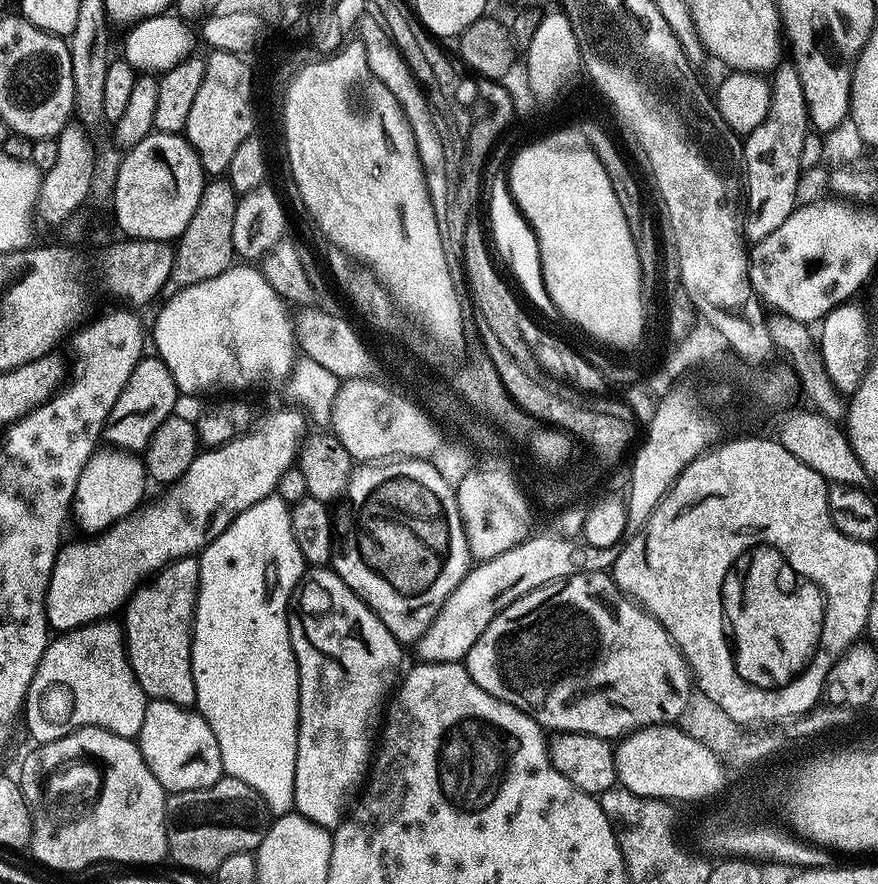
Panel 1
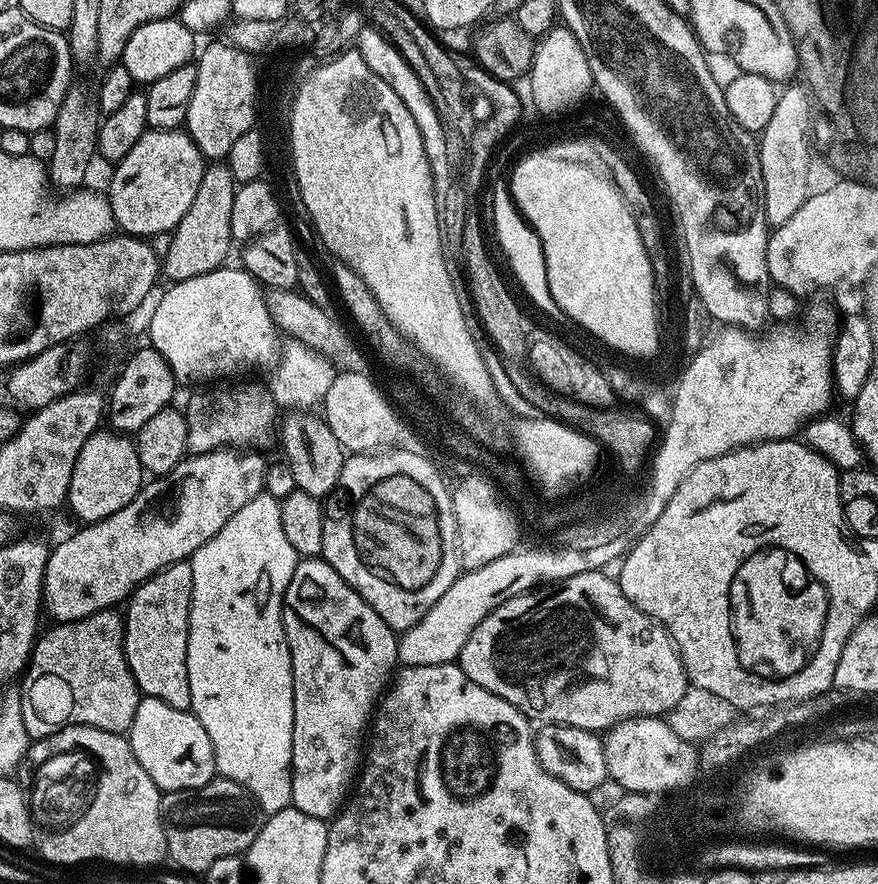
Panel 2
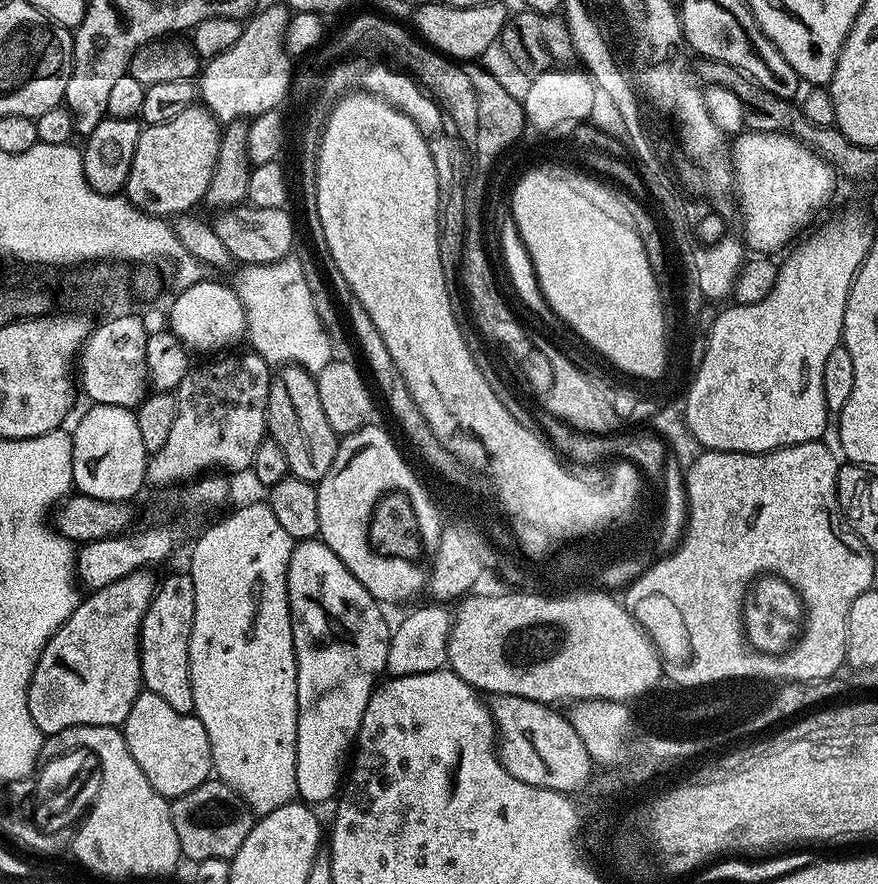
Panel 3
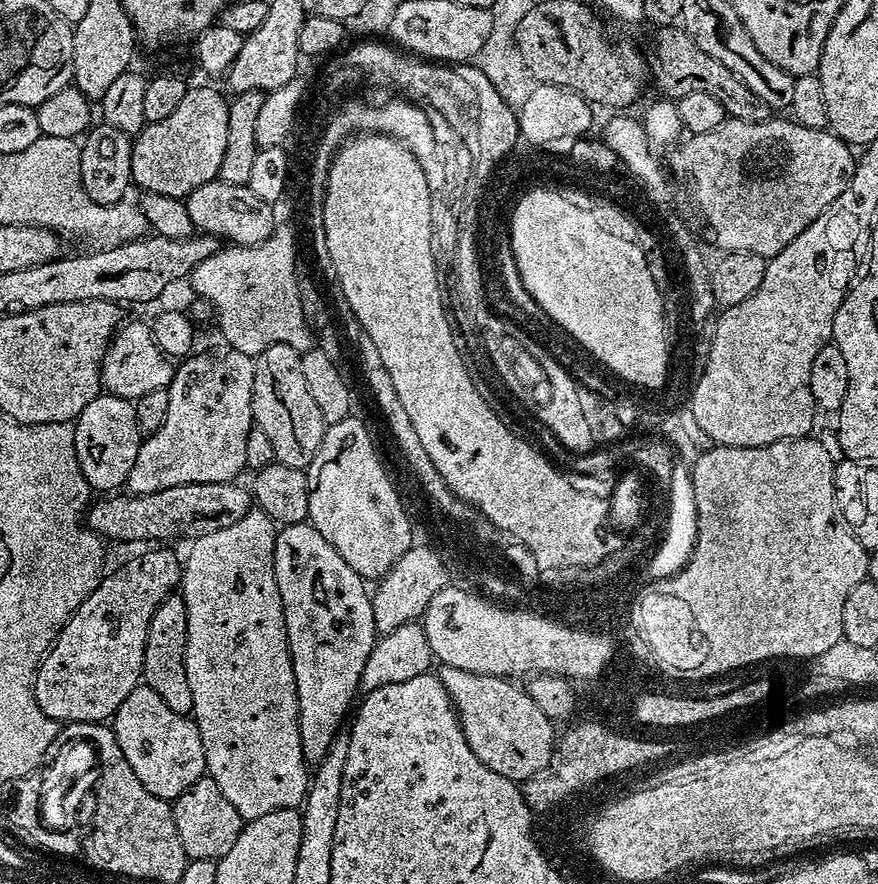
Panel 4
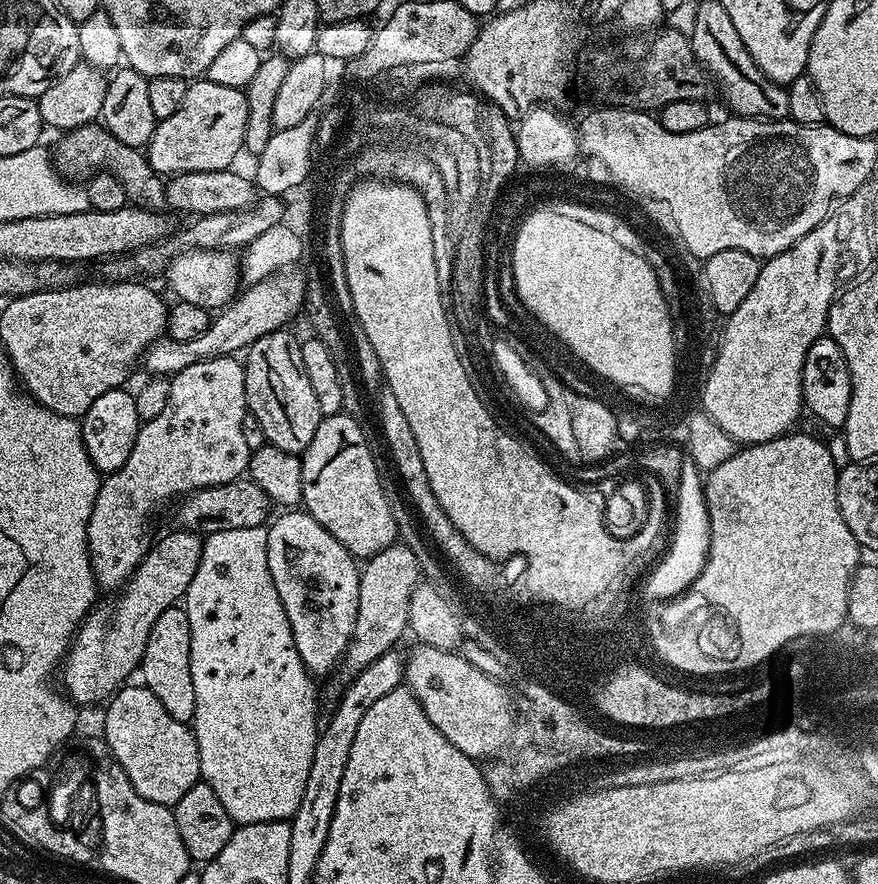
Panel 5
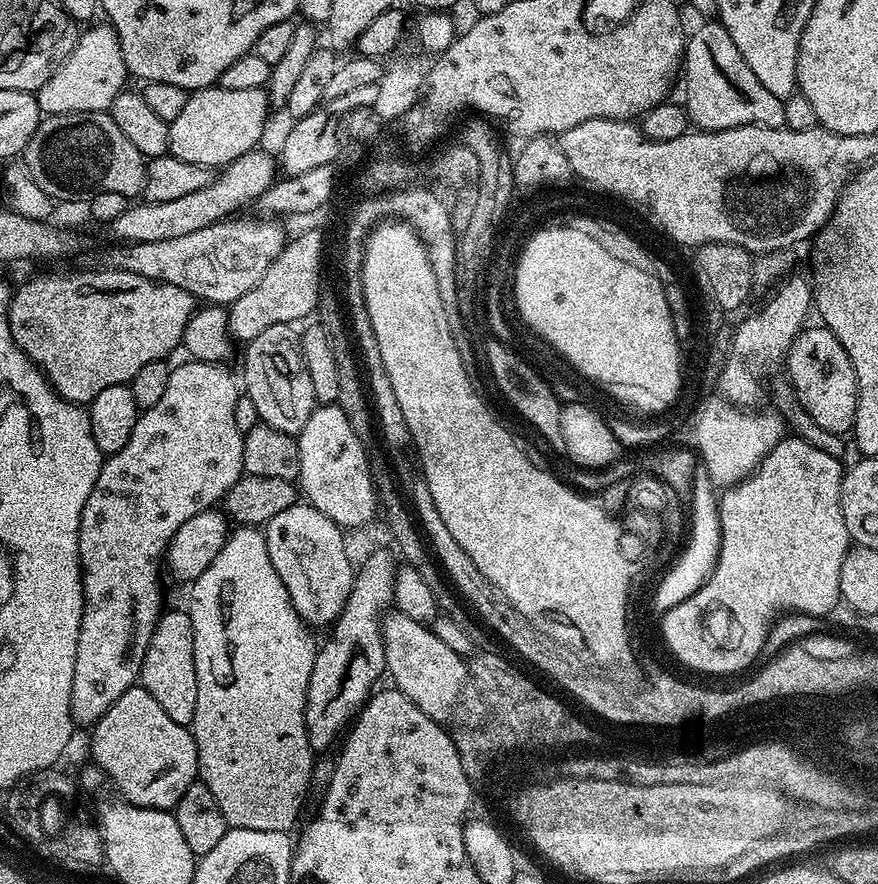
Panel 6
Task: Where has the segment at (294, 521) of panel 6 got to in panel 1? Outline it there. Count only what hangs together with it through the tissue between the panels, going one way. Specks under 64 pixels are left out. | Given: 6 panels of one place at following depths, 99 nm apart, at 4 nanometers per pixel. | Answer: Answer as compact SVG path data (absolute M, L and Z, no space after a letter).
M316 566L296 586L288 610L288 629L294 658L300 675L300 721L298 722L298 754L294 770L295 811L323 828L334 830L340 825L354 801L361 795L370 775L378 725L386 712L386 701L393 695L402 676L400 663L405 649L382 626L382 622L342 582L331 567Z

